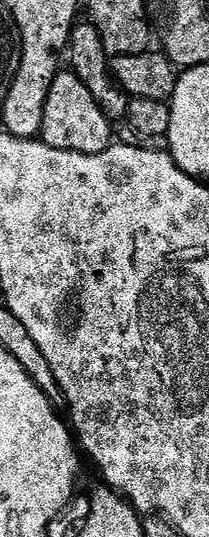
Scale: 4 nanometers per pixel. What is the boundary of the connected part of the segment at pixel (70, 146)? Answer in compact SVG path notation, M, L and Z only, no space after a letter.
M60 71L49 87L41 140L49 147L70 153L100 153L111 148L112 122L91 94L88 86L72 71Z

